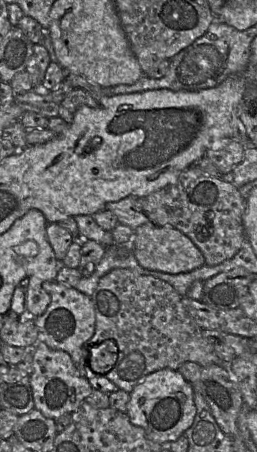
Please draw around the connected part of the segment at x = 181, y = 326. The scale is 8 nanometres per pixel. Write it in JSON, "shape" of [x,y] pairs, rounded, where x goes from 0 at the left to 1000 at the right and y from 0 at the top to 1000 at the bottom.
{"shape":[[[444,593],[401,608],[362,646],[374,699],[370,735],[342,763],[436,750],[459,765],[459,794],[440,814],[405,827],[463,861],[506,869],[572,830],[623,816],[689,819],[720,801],[767,801],[786,812],[868,805],[829,765],[790,746],[782,728],[708,673],[708,655],[654,624],[591,608],[553,608],[494,593]]]}

